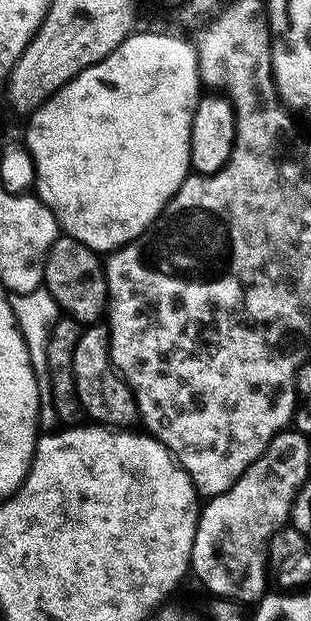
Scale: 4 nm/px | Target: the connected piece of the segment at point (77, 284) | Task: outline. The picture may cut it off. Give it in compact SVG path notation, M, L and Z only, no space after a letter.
M64 233L58 234L45 258L43 286L55 297L58 308L68 318L82 325L92 325L106 314L109 302L109 283L105 279L105 263L102 256Z

